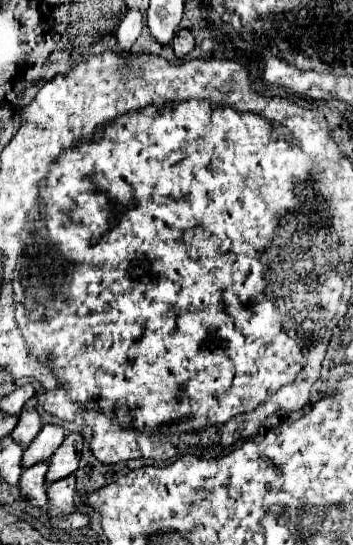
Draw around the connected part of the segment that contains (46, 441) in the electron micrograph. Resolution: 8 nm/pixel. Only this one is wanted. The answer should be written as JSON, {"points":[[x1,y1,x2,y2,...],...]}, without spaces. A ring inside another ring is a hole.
{"points":[[43,425,35,441,23,453,23,467,33,467,35,463,47,461,63,441,63,427,59,425]]}

